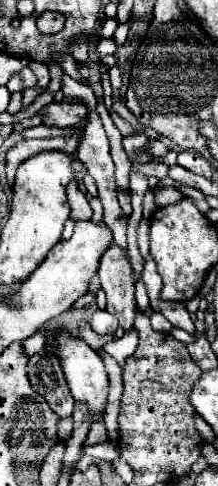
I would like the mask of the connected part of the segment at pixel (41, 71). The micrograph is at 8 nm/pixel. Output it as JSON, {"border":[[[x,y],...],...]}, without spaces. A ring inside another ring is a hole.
{"border":[[[33,60],[33,62],[29,64],[29,68],[31,68],[31,70],[35,72],[35,76],[37,76],[37,86],[39,86],[39,88],[47,88],[47,84],[49,84],[49,70],[47,70],[47,66]]]}

